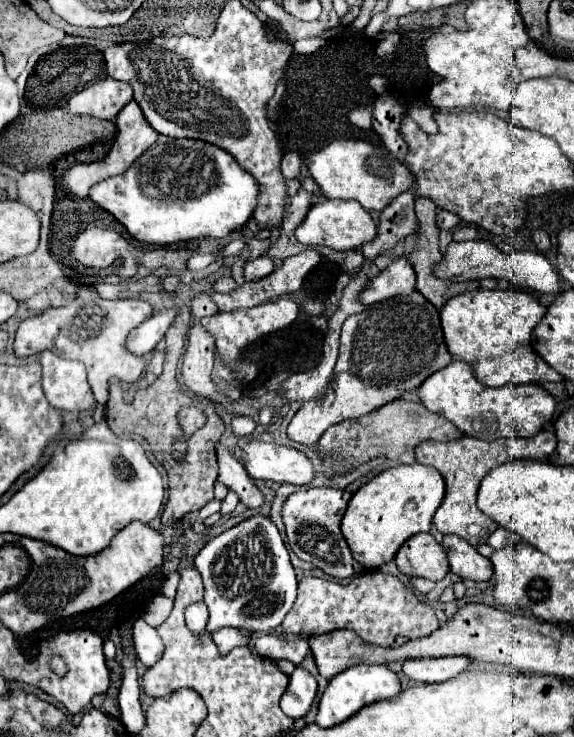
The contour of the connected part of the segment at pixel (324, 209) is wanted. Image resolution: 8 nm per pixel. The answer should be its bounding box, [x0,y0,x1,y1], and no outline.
[295,200,377,250]

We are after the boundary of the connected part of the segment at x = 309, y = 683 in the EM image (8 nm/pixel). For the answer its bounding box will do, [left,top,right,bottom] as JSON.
[281,666,317,718]

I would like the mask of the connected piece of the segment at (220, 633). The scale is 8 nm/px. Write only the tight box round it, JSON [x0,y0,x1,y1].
[211,628,253,656]

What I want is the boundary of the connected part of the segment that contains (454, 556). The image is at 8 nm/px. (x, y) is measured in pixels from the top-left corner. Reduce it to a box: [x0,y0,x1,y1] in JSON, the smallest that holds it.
[441,534,493,582]

